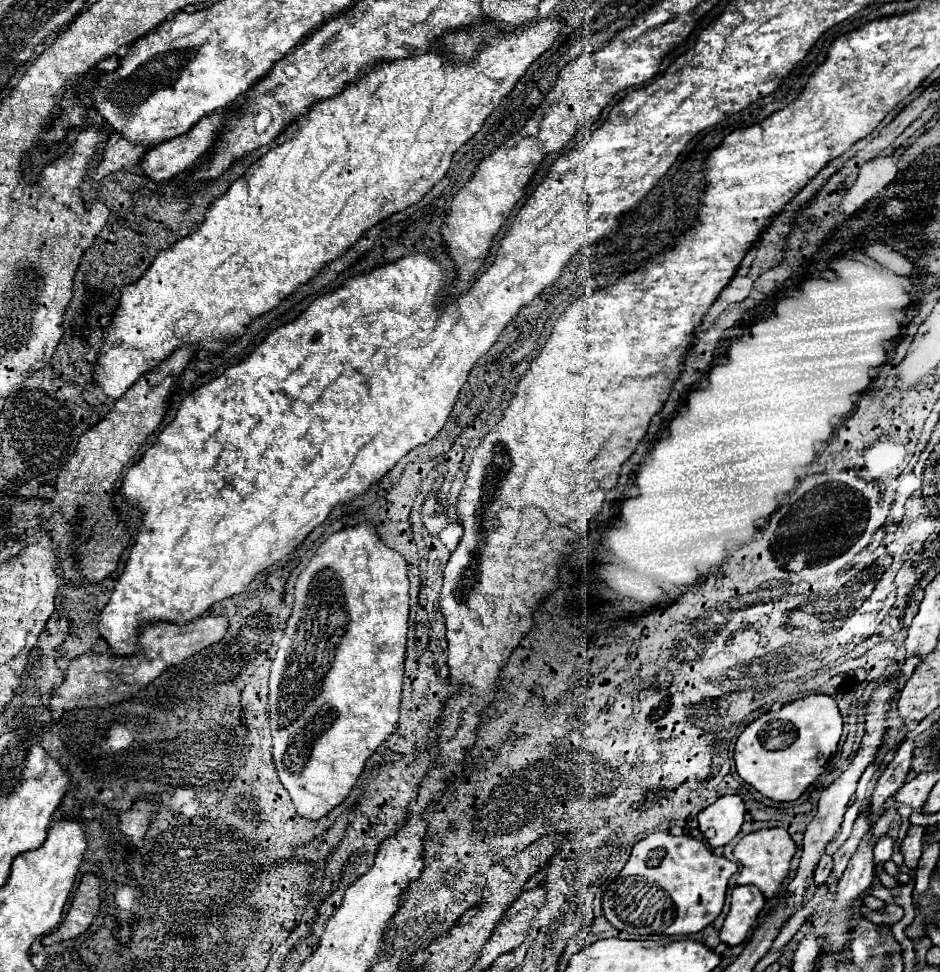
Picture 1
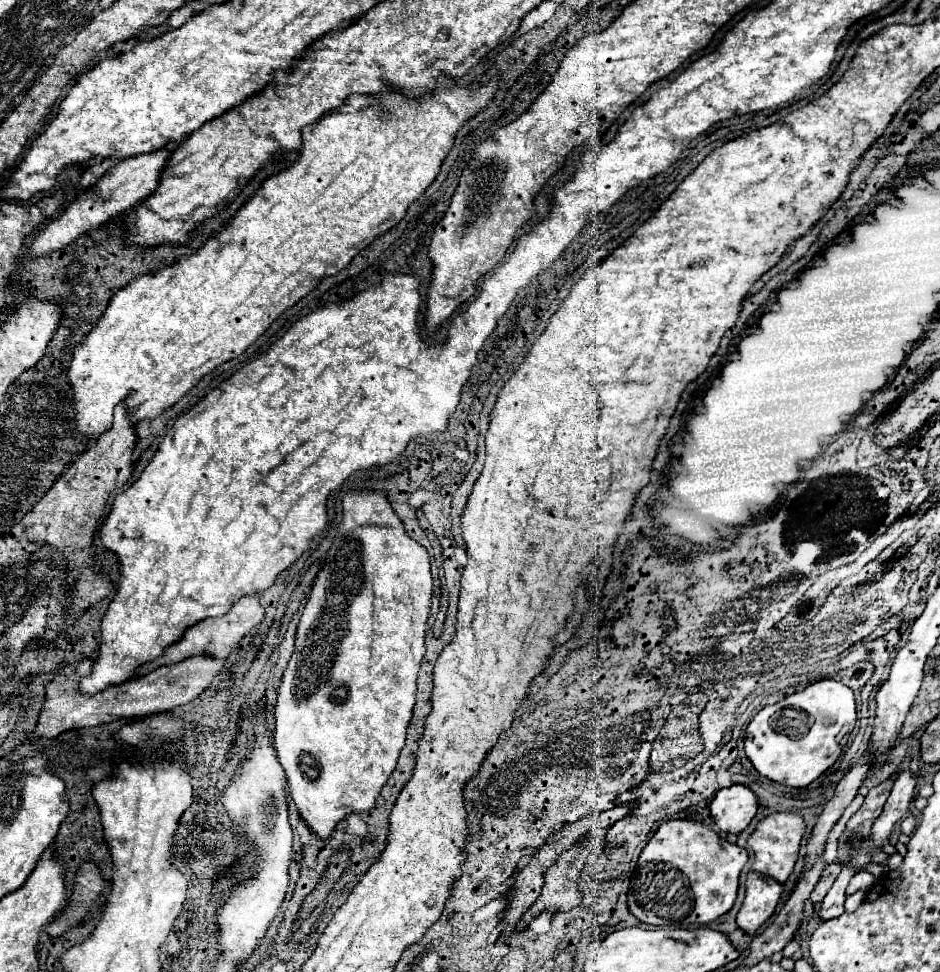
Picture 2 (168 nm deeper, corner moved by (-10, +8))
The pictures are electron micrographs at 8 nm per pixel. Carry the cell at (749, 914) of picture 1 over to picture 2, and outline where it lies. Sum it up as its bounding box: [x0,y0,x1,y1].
[737,872,783,934]

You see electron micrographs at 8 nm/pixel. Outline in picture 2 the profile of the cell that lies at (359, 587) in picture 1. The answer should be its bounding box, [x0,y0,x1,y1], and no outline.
[275,490,433,840]

